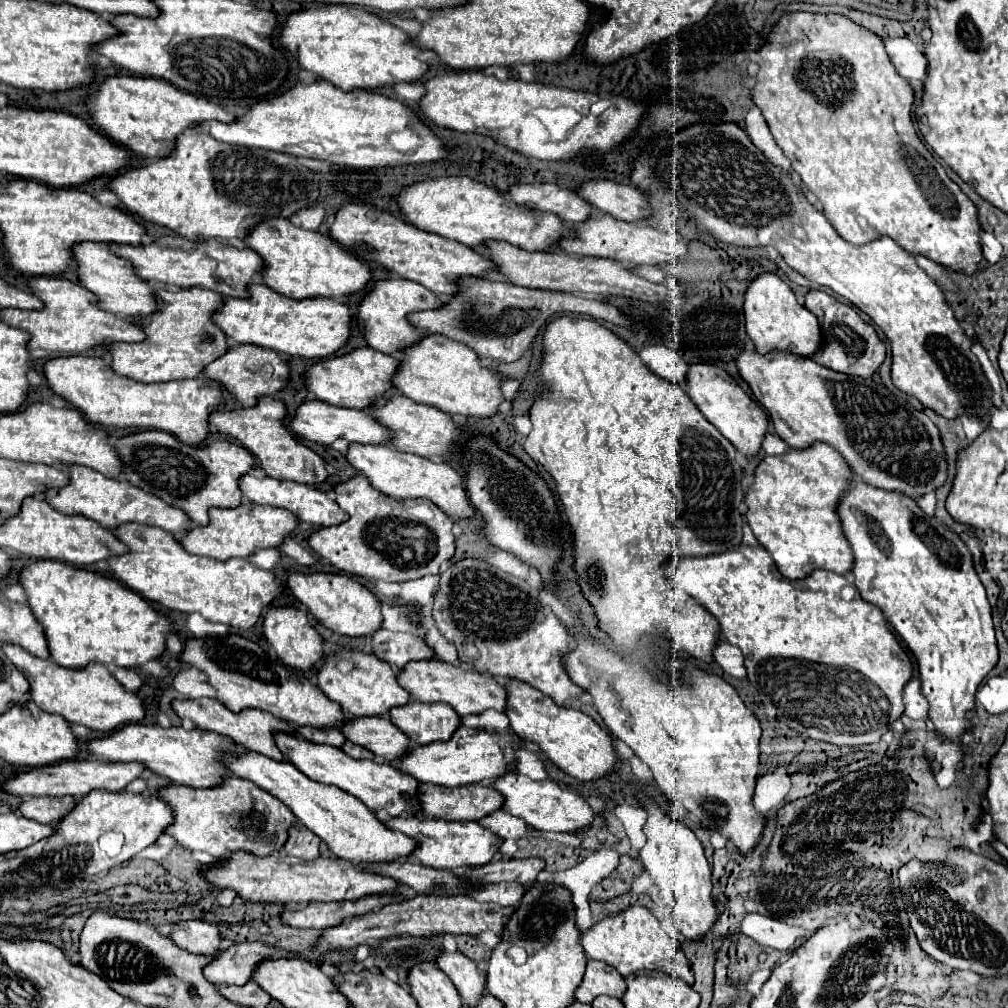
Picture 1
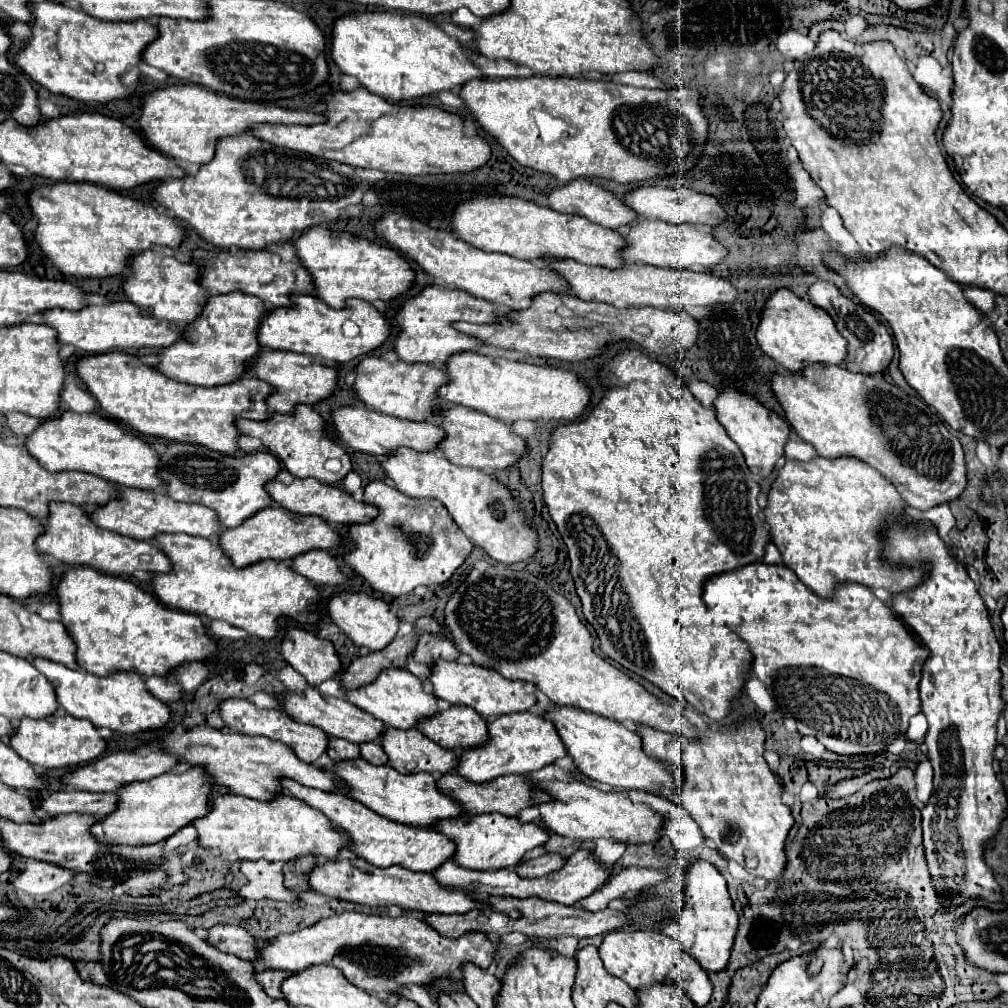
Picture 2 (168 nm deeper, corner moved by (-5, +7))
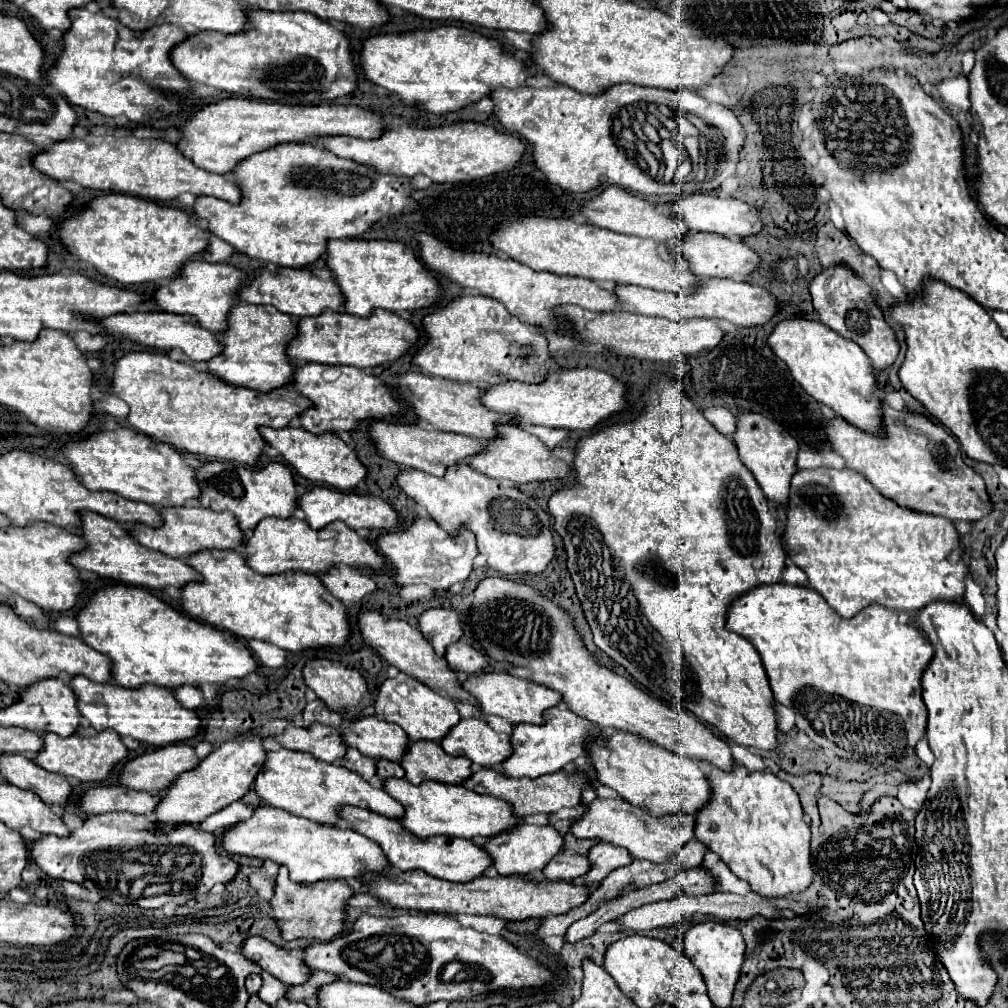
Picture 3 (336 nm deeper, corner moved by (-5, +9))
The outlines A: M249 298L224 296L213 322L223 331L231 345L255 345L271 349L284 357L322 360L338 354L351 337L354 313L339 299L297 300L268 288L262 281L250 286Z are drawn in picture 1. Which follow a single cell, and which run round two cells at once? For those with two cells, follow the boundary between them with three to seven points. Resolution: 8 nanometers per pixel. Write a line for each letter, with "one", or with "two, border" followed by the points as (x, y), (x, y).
A: one

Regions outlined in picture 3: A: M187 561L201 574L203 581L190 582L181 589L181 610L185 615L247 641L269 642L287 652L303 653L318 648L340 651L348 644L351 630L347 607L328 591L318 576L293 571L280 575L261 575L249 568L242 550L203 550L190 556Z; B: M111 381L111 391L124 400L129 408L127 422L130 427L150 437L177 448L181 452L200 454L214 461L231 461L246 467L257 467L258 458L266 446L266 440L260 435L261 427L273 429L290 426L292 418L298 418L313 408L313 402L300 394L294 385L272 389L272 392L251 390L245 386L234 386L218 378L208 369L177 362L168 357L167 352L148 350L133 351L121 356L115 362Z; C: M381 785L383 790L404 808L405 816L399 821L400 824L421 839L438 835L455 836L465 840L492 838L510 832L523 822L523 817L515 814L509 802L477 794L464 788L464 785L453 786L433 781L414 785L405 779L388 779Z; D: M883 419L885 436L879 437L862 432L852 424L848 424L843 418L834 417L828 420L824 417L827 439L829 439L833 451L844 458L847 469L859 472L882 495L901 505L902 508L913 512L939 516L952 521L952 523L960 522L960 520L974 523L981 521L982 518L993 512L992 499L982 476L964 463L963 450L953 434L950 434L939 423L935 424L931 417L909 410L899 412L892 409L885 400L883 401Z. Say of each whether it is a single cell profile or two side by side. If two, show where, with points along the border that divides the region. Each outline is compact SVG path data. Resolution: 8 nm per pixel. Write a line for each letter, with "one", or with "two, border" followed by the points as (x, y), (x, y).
A: one
B: one
C: one
D: one

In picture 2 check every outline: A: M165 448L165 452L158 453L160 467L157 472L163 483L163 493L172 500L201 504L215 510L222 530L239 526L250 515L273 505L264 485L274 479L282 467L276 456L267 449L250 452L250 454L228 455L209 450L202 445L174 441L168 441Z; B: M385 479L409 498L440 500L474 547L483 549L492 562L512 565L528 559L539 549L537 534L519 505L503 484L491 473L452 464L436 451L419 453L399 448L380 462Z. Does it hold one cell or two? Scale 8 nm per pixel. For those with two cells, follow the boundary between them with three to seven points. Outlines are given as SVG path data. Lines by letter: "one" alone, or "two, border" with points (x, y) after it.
A: one
B: one

